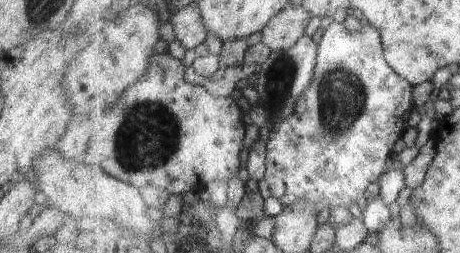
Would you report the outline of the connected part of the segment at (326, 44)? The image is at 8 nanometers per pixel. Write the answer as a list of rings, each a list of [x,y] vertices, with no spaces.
[[[350,19],[340,22],[333,22],[325,31],[323,38],[319,43],[319,56],[316,73],[310,89],[306,91],[304,97],[298,101],[298,107],[294,115],[290,115],[286,121],[282,122],[276,130],[273,130],[269,141],[266,143],[266,150],[269,155],[267,176],[265,179],[269,183],[272,195],[274,195],[283,205],[294,206],[297,202],[307,202],[312,205],[317,213],[322,211],[336,211],[340,207],[349,208],[354,203],[362,202],[363,199],[376,188],[379,184],[380,177],[386,173],[388,159],[395,153],[394,147],[398,139],[404,137],[406,129],[409,127],[408,119],[410,111],[414,110],[414,91],[415,85],[410,85],[410,81],[402,77],[389,63],[385,56],[385,42],[382,33],[378,27],[371,23],[365,24],[364,29],[358,33],[348,31]]]

